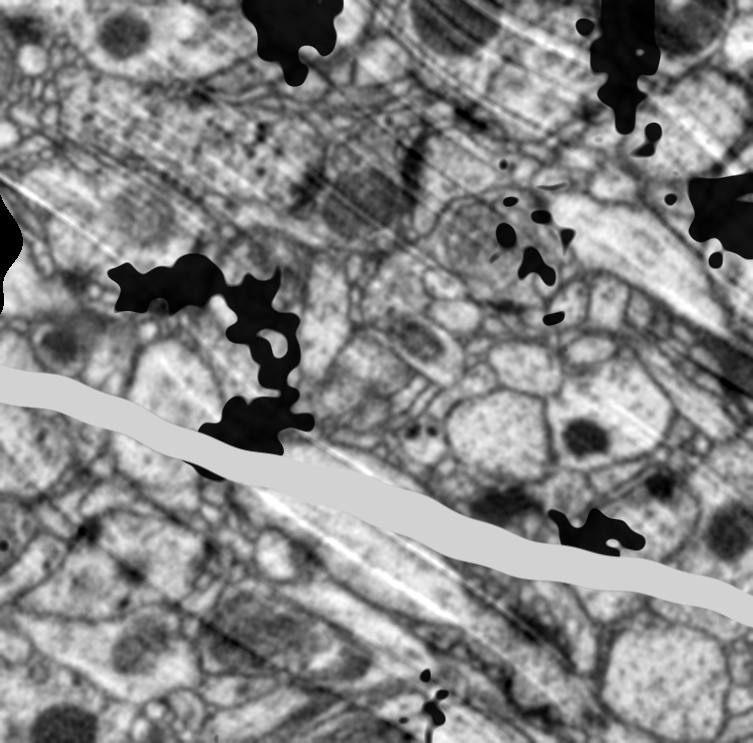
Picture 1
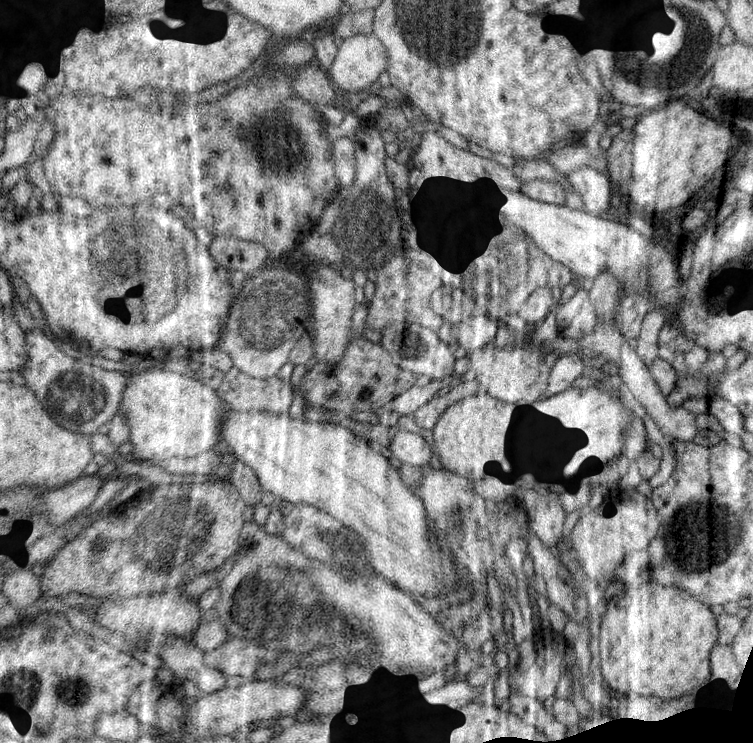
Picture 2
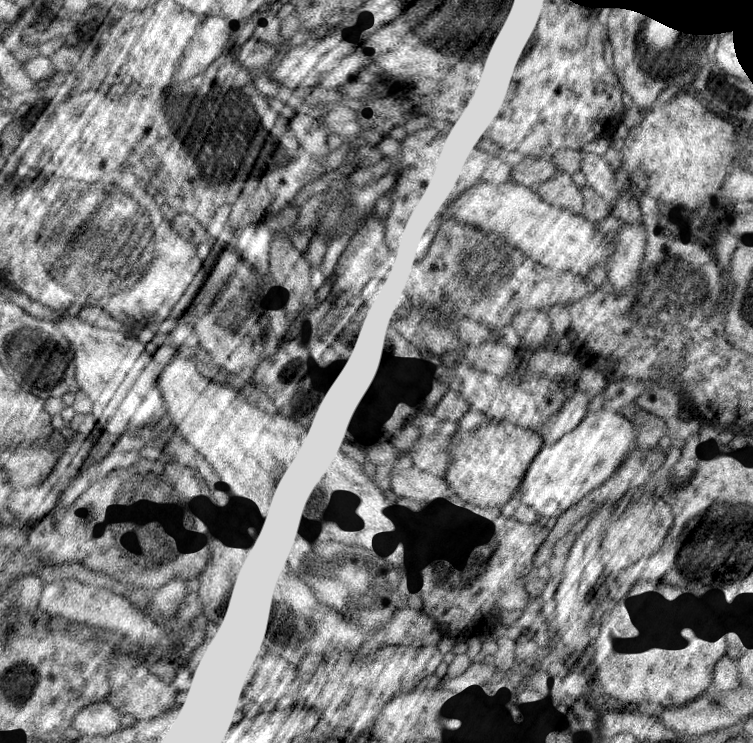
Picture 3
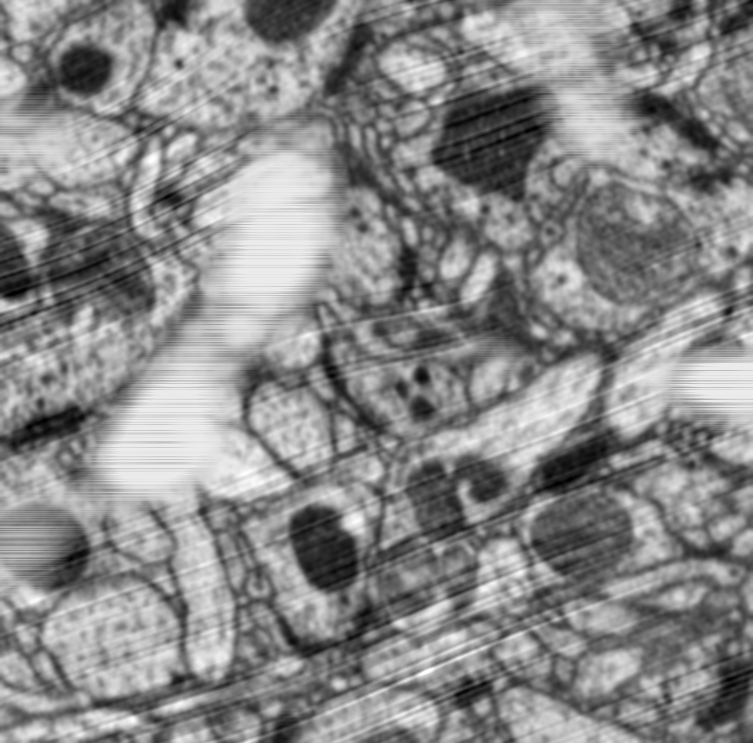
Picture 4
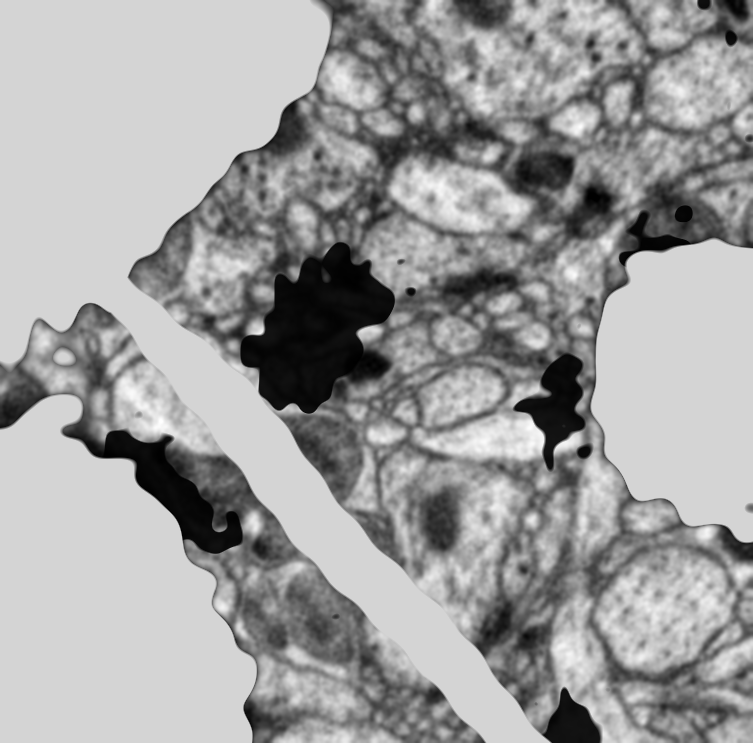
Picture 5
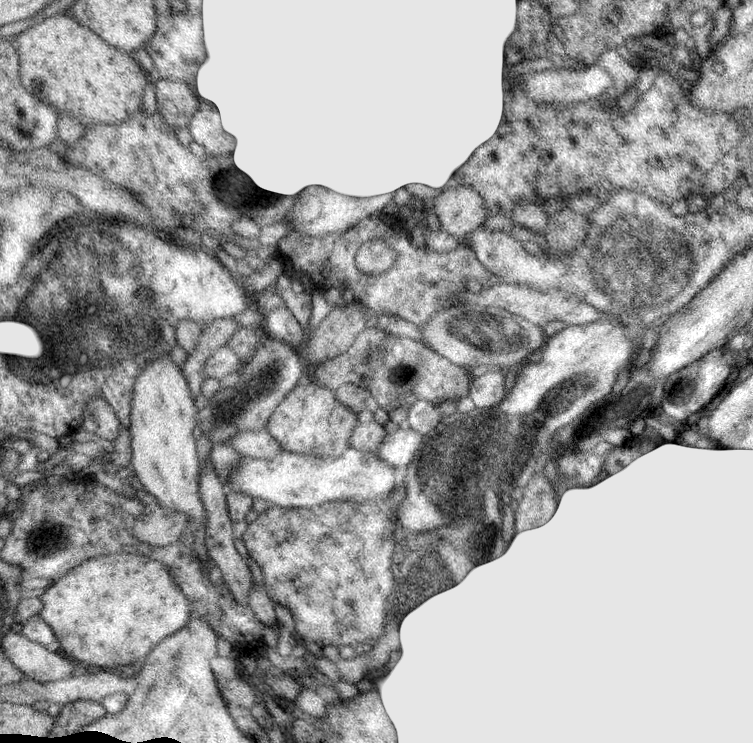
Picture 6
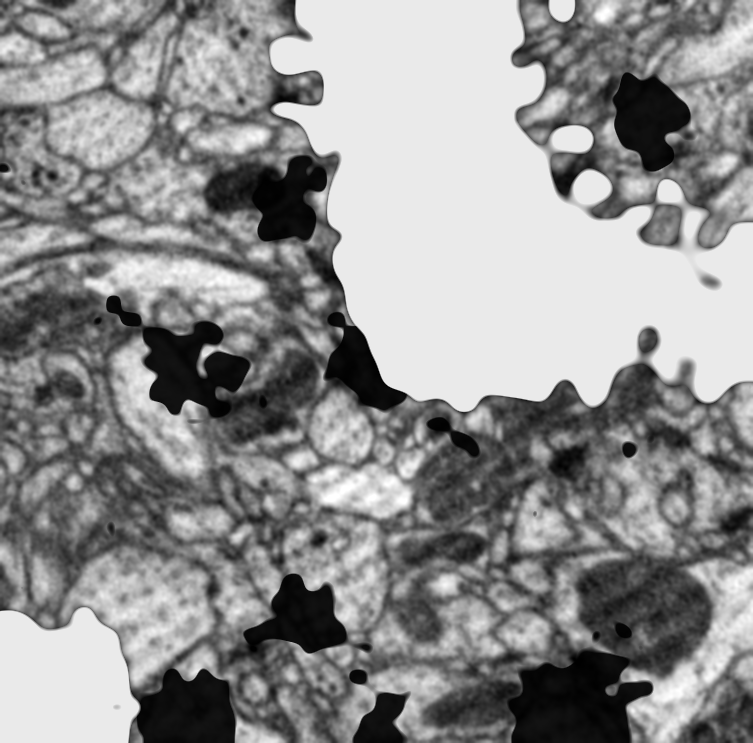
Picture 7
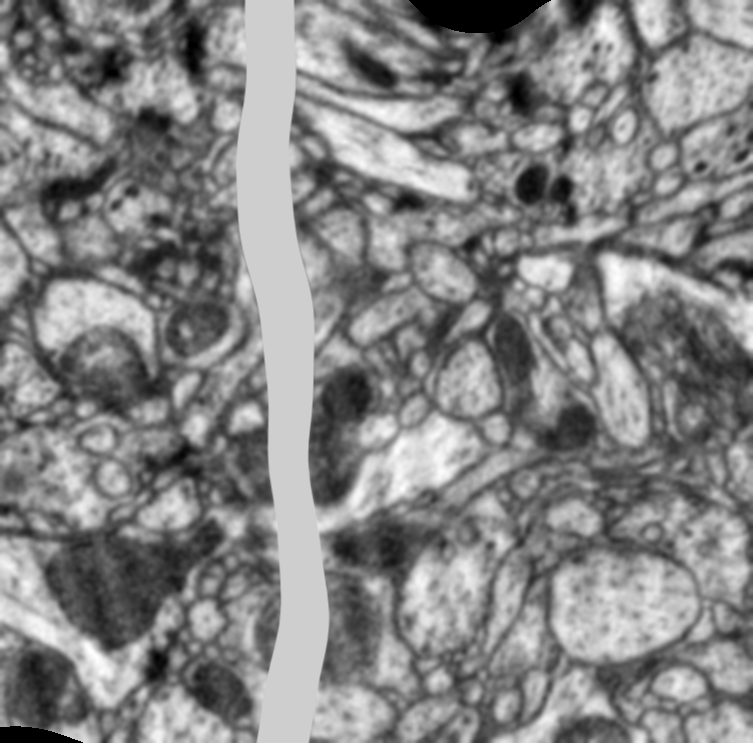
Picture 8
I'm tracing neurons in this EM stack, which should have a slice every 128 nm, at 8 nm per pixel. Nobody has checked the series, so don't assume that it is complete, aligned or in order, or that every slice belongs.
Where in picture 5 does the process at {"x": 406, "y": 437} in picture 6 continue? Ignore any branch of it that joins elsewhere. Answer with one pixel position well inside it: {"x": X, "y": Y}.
{"x": 383, "y": 432}

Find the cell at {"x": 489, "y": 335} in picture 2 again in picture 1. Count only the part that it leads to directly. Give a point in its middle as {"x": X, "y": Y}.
{"x": 465, "y": 315}

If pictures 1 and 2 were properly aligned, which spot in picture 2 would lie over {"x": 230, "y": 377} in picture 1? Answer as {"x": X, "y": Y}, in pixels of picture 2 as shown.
{"x": 247, "y": 394}

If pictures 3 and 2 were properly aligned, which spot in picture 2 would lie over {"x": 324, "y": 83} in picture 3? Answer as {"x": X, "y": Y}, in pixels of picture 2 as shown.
{"x": 355, "y": 88}

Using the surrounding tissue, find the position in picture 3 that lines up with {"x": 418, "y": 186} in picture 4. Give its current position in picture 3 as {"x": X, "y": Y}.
{"x": 311, "y": 187}

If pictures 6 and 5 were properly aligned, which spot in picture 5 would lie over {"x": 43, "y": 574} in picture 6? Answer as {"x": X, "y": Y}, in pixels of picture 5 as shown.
{"x": 743, "y": 569}

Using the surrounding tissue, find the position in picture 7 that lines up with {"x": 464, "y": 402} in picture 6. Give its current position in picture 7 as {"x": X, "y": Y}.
{"x": 459, "y": 425}

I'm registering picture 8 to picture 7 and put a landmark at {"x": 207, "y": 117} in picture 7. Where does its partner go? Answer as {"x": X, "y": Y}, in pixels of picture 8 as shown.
{"x": 588, "y": 105}

